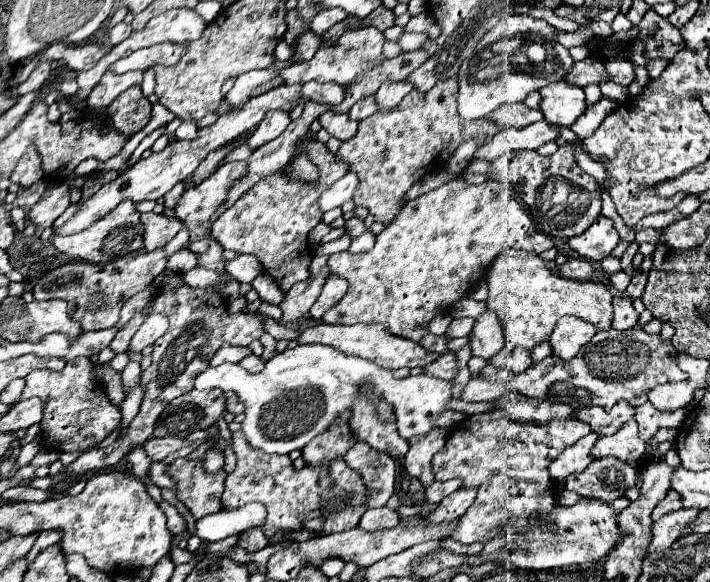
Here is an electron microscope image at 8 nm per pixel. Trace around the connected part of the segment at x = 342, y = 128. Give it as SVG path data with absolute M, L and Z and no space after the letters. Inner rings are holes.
M332 110L324 112L324 116L320 116L320 124L330 136L334 136L342 142L352 138L356 134L356 128L358 128L358 122L352 122L352 120L348 120L346 114L336 114Z

